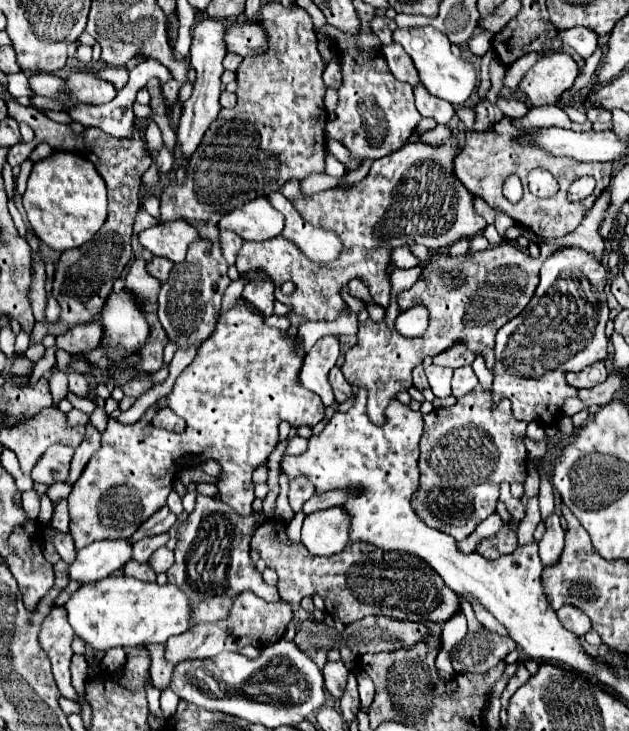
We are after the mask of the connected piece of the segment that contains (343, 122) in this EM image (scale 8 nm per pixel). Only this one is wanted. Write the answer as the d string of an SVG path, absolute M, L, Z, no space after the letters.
M325 23L319 29L319 35L327 35L335 41L343 73L335 121L327 123L327 139L341 141L345 147L349 147L351 155L361 161L381 159L401 149L421 121L421 113L415 109L413 87L399 81L389 71L381 49L359 49L359 33L341 33L341 29L331 29L331 25Z

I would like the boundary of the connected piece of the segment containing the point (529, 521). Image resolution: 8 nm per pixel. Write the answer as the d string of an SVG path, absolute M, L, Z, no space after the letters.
M536 497L528 501L525 517L521 520L518 527L517 534L519 546L534 541L533 534L539 523L541 523L541 517L539 517L539 503Z

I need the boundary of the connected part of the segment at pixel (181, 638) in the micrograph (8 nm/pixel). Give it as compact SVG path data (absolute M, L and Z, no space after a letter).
M247 591L235 599L231 615L225 621L201 623L201 625L187 629L181 635L171 637L169 645L165 643L165 659L171 665L179 665L179 661L207 659L207 657L215 657L221 651L241 651L245 645L265 647L269 641L283 637L283 629L291 619L293 619L293 611L287 603L283 603L283 601L267 603Z

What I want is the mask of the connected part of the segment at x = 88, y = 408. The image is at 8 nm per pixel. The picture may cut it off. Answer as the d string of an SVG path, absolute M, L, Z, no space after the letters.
M70 391L67 393L67 399L71 402L74 408L80 409L88 415L90 415L96 408L95 402L92 398L80 398Z

